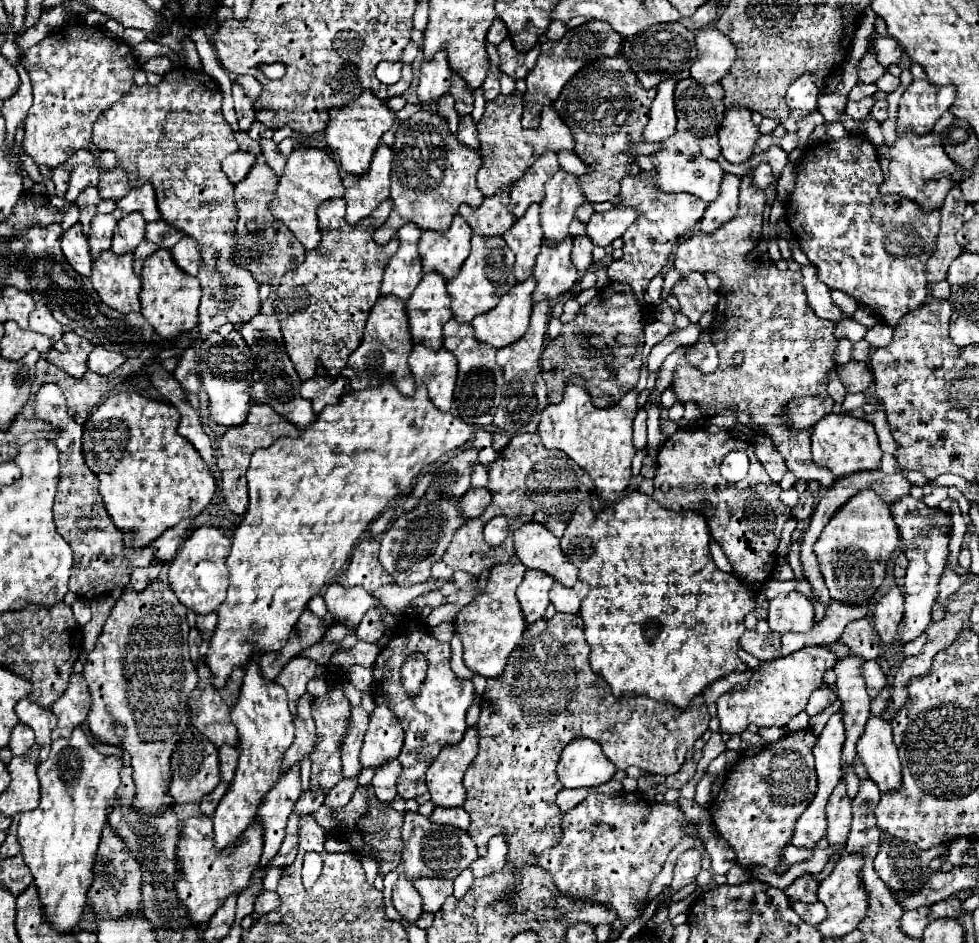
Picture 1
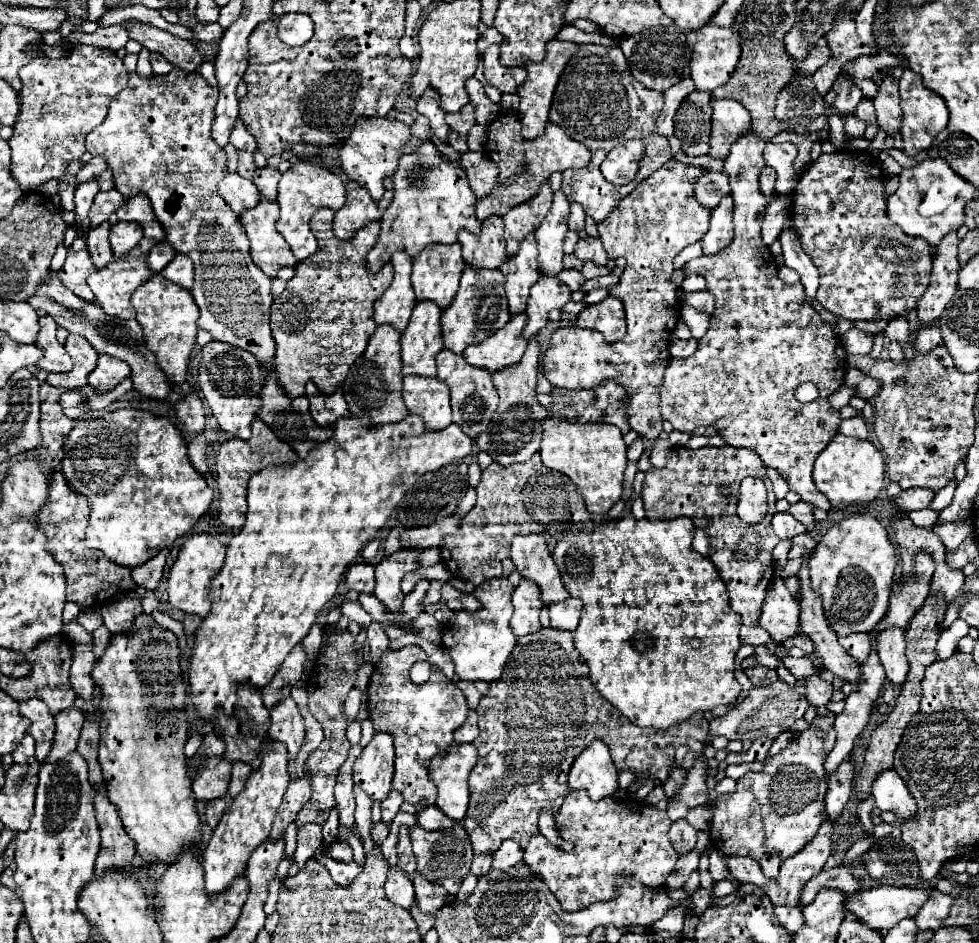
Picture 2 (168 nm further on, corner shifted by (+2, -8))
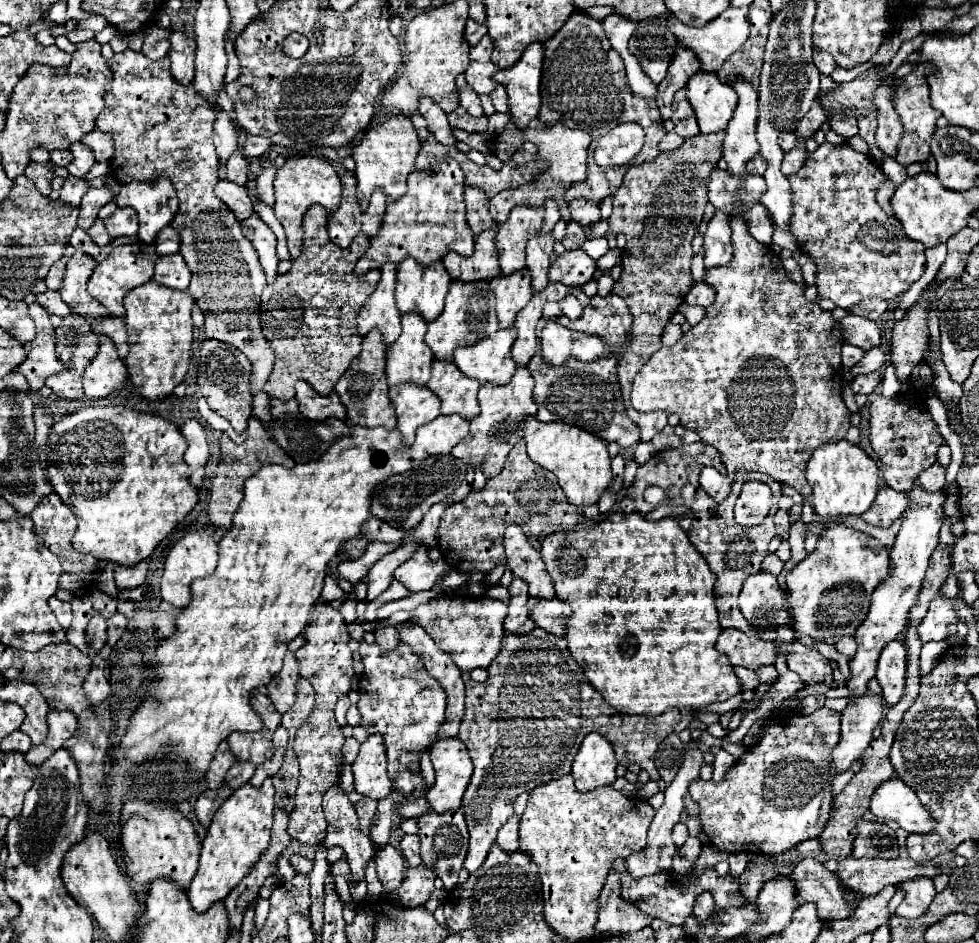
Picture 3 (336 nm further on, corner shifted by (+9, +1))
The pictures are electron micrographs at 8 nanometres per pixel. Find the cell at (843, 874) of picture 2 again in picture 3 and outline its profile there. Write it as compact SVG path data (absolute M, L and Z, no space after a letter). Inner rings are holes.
M899 828L899 844L901 844L901 854L899 858L895 859L882 859L882 858L853 858L853 856L848 856L841 859L838 863L837 874L841 878L845 886L853 888L853 890L859 890L863 892L865 896L873 896L877 894L879 890L883 890L887 884L899 884L903 880L911 880L911 878L917 878L917 876L927 876L927 878L933 878L937 874L941 874L941 870L937 866L933 866L931 862L927 864L915 864L907 850L905 850L905 838L907 838L907 832L903 828Z

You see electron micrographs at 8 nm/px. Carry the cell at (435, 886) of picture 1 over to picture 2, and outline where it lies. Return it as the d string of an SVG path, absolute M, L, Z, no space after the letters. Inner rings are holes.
M416 873L414 875L414 891L416 891L416 903L420 907L422 913L436 913L442 903L446 901L446 891L436 885L436 883L430 883L424 875Z

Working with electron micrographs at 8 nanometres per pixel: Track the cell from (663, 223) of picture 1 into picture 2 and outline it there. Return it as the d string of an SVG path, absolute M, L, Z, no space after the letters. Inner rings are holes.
M670 159L664 163L658 171L654 171L648 179L640 181L638 187L626 195L620 205L616 207L614 215L608 215L602 223L598 223L600 231L600 241L610 257L626 257L626 269L622 273L622 283L618 287L610 287L610 295L618 297L624 307L626 307L626 321L628 321L628 333L622 341L608 343L600 332L582 329L580 327L560 327L554 331L550 337L548 349L544 351L542 357L542 367L546 379L554 387L564 387L564 389L588 389L596 387L602 379L614 379L620 383L626 393L628 393L628 423L630 427L642 435L644 439L658 439L662 433L662 417L660 417L660 379L664 375L664 369L668 367L670 361L670 351L668 343L674 333L674 327L680 319L680 297L678 297L678 285L672 283L672 273L674 273L674 257L690 243L696 243L702 239L702 235L708 231L708 215L710 211L700 205L694 199L694 181L704 173L706 167L696 167L696 165L686 165L676 159Z

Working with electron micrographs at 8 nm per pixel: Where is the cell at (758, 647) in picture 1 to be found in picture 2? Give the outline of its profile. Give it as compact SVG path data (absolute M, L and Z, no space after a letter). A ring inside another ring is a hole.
M756 665L756 667L750 667L750 669L744 669L744 673L748 675L748 679L752 681L752 685L770 685L778 679L778 673L772 671L772 669L766 669L762 665Z

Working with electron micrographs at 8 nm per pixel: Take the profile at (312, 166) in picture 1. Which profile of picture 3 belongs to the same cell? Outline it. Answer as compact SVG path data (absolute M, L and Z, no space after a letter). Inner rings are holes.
M293 156L287 158L285 164L275 174L275 216L279 218L281 226L287 234L287 246L291 258L297 258L303 246L303 214L311 204L321 204L329 214L337 210L341 200L341 180L335 166L327 158L307 158L307 156Z

